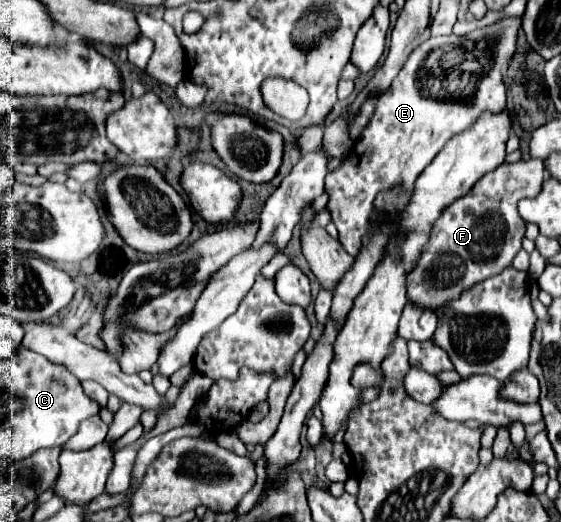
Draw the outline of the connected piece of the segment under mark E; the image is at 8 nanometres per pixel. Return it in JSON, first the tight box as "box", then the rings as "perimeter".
{"box":[325,17,523,257],"perimeter":[[[503,17],[495,25],[471,31],[461,39],[461,43],[453,47],[445,47],[445,43],[441,43],[443,51],[439,55],[437,51],[433,51],[433,37],[411,51],[401,73],[391,81],[391,87],[379,97],[377,109],[373,113],[373,119],[365,127],[363,137],[355,143],[345,163],[337,171],[325,177],[325,191],[329,193],[327,209],[331,211],[331,221],[339,231],[339,241],[349,255],[353,257],[357,255],[361,247],[361,237],[371,229],[369,219],[375,217],[373,199],[381,189],[403,185],[405,191],[411,191],[415,179],[453,135],[469,129],[469,125],[477,121],[477,115],[485,111],[497,113],[505,109],[507,89],[505,89],[503,73],[515,55],[521,25],[523,25],[523,17]]]}

